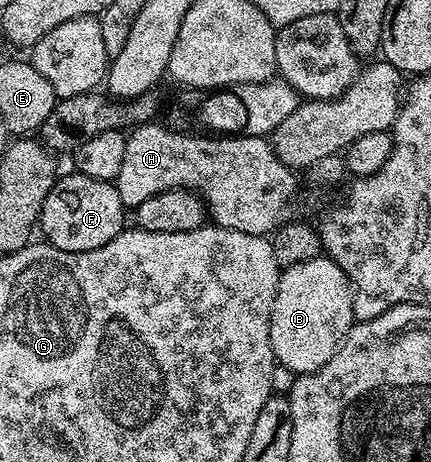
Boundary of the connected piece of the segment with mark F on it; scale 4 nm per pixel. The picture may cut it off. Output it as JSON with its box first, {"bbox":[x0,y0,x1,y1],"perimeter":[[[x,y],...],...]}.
{"bbox":[38,170,126,252],"perimeter":[[[72,170],[69,176],[61,175],[55,186],[46,194],[38,221],[39,231],[44,231],[43,239],[58,250],[85,252],[106,246],[126,227],[126,209],[122,198],[118,198],[115,183],[95,180],[86,174]]]}

